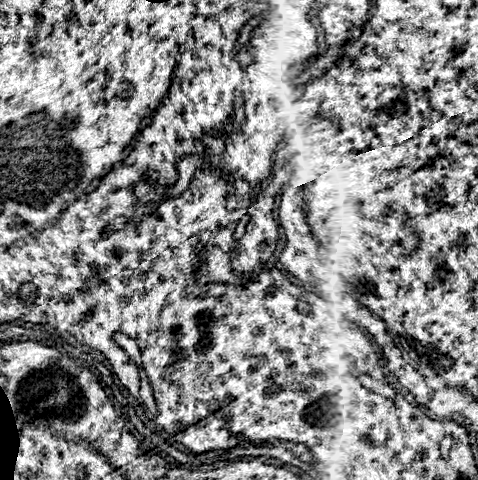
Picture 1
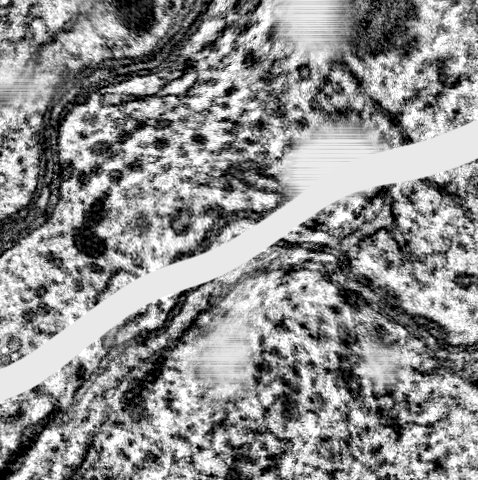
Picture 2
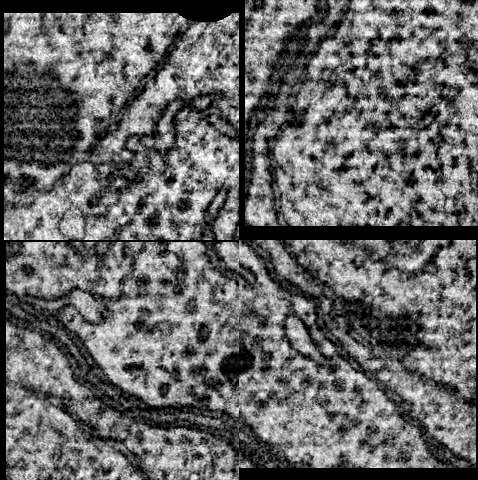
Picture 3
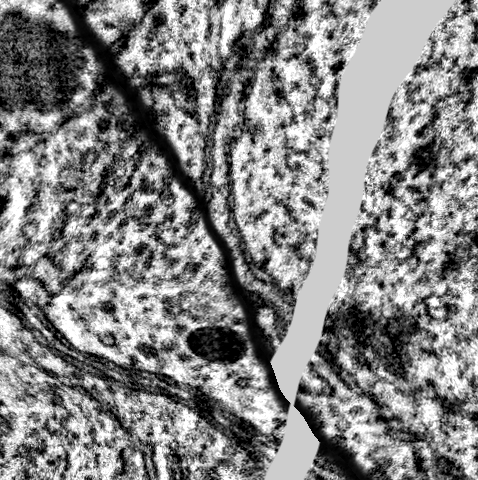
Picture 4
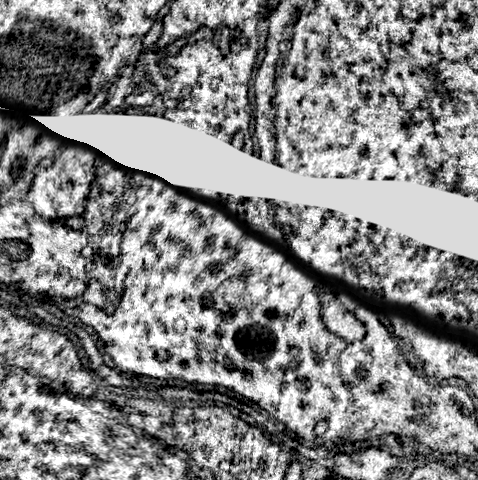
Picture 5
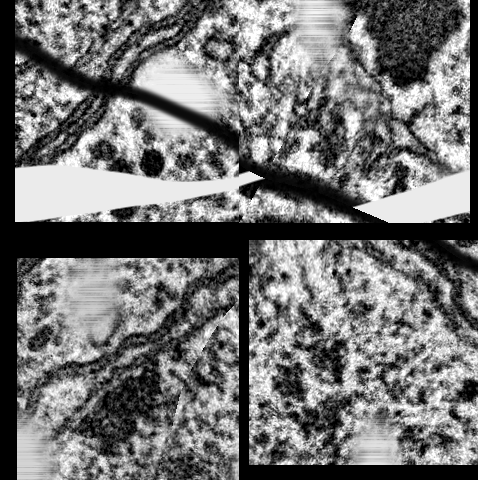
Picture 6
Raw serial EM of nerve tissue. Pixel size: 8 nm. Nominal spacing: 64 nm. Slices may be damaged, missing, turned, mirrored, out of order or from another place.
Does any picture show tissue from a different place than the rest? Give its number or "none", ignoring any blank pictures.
none

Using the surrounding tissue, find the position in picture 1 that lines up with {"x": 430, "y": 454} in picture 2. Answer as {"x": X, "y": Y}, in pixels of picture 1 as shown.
{"x": 445, "y": 58}

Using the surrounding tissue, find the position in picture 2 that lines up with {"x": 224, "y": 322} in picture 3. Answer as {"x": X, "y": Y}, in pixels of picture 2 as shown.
{"x": 142, "y": 184}

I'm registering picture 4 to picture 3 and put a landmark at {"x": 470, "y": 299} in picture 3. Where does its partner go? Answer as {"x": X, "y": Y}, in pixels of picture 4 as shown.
{"x": 460, "y": 299}

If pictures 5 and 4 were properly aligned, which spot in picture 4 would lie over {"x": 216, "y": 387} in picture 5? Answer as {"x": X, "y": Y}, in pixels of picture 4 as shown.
{"x": 162, "y": 376}

